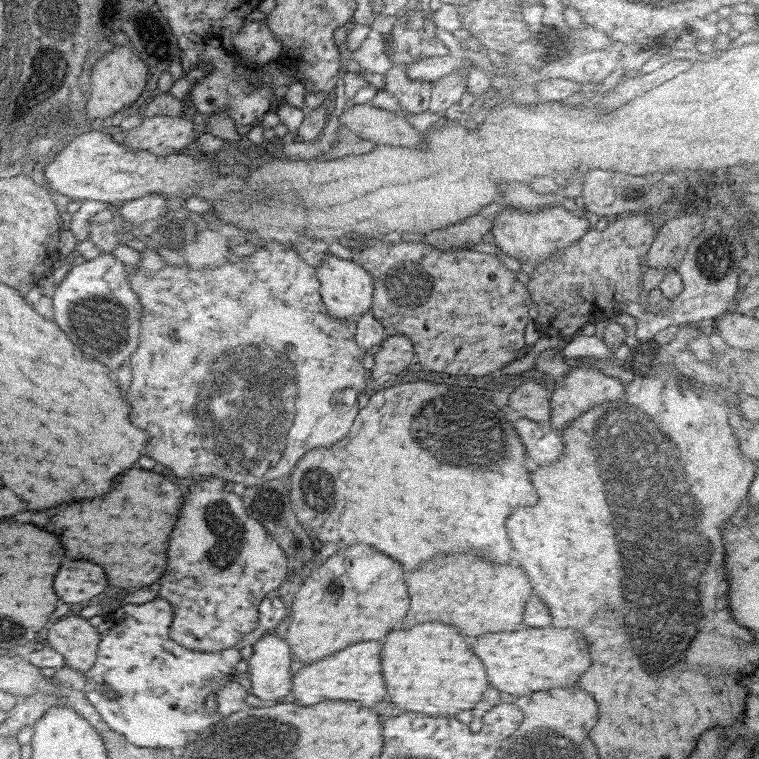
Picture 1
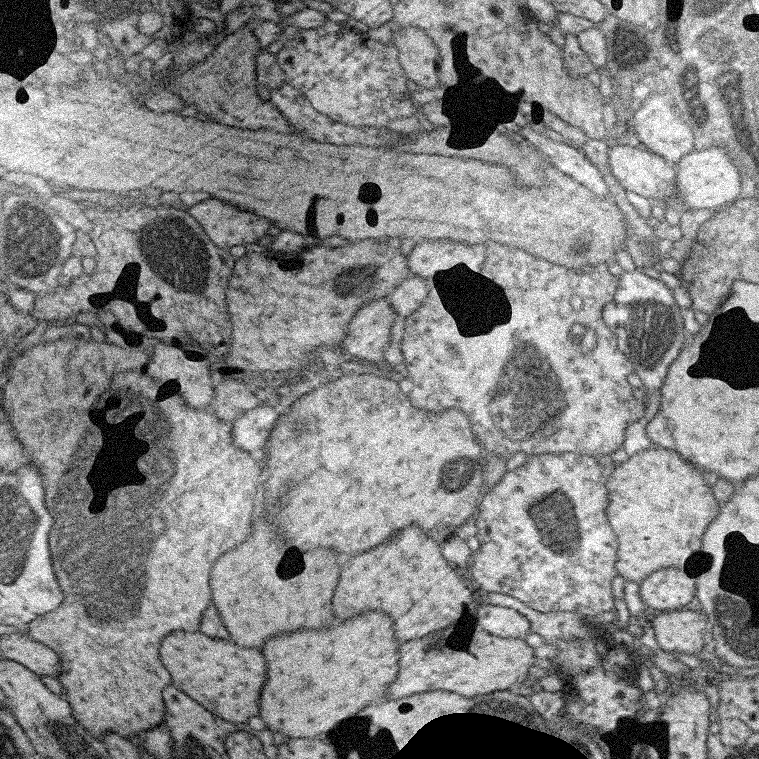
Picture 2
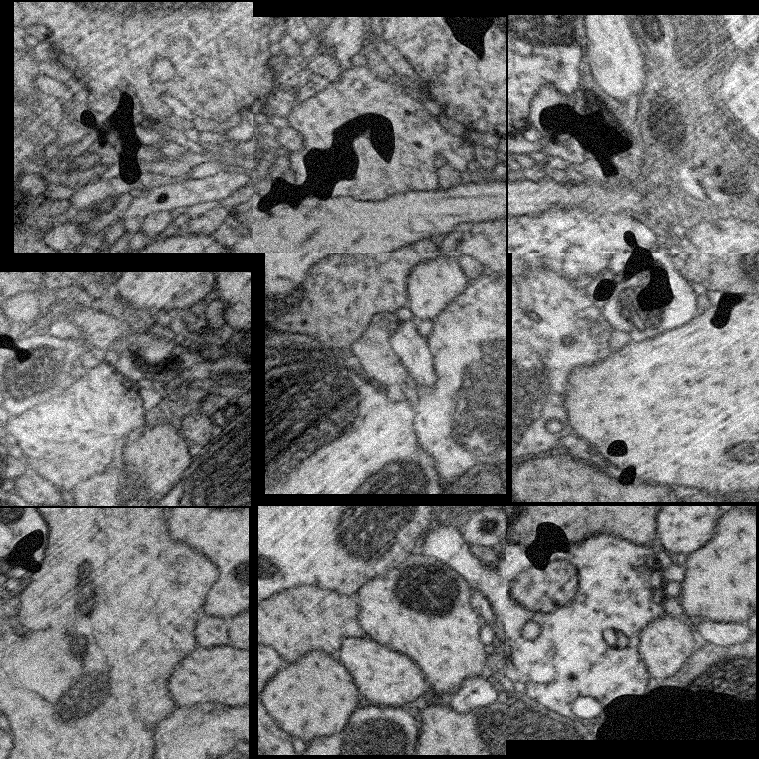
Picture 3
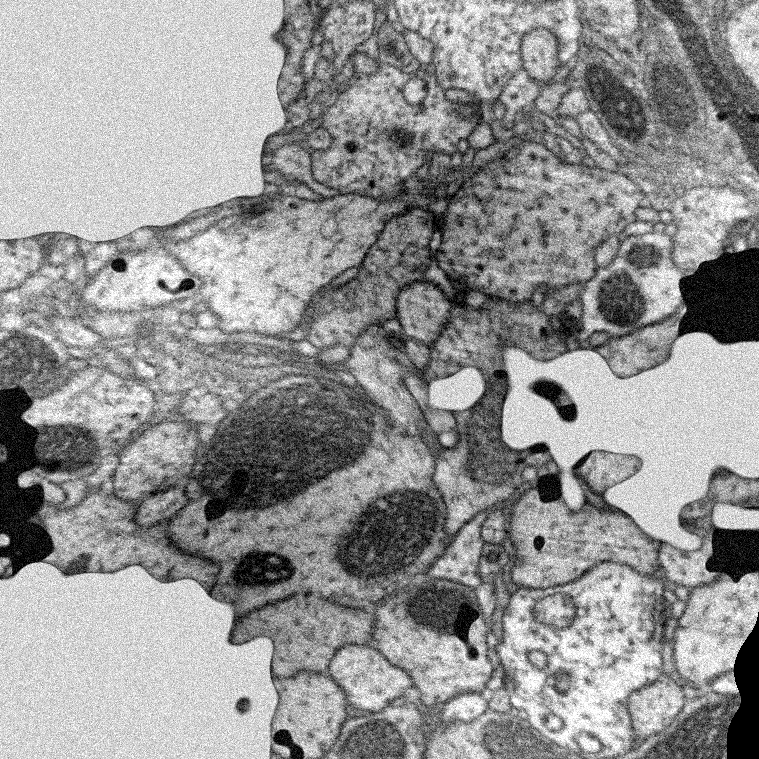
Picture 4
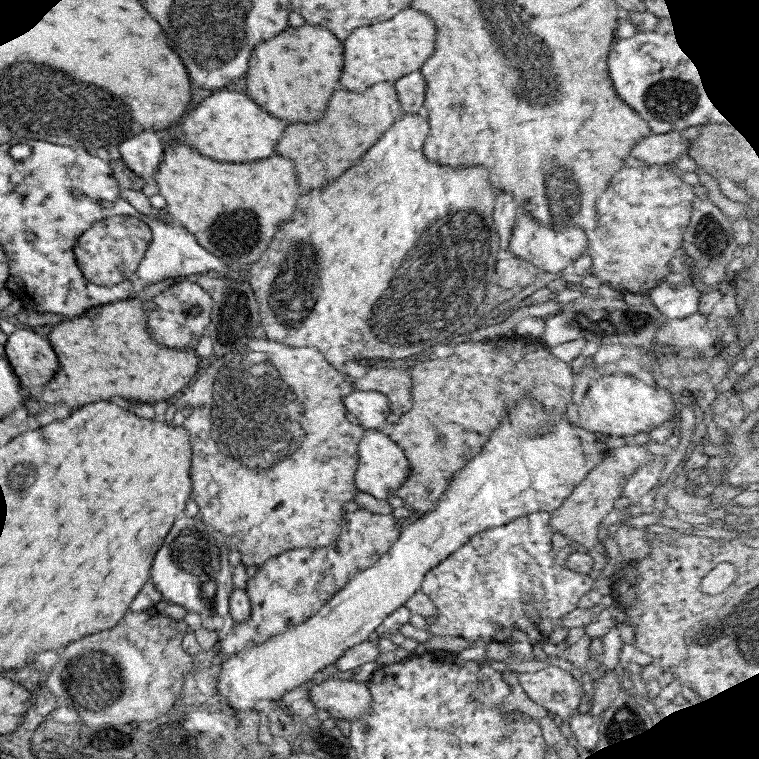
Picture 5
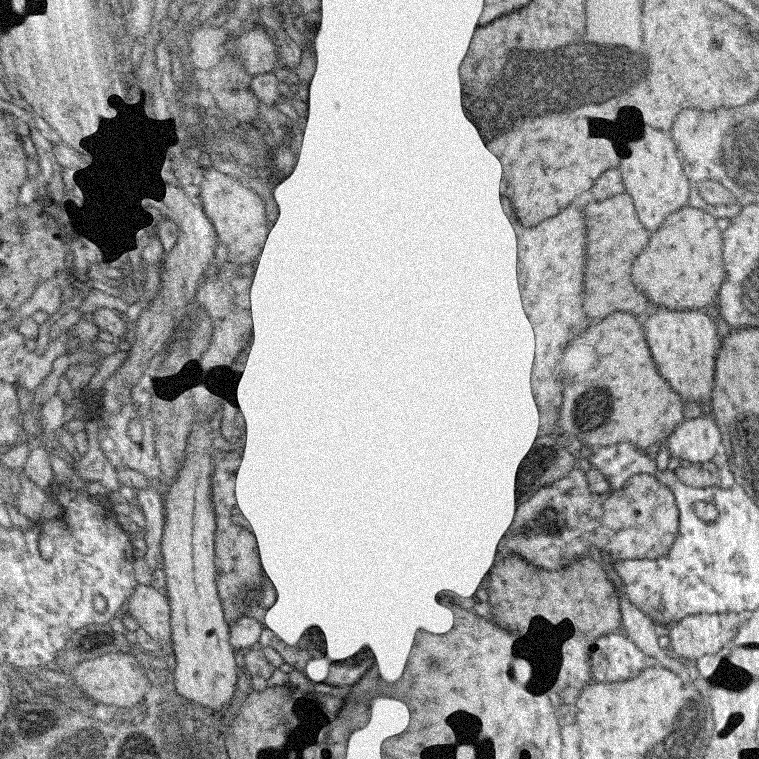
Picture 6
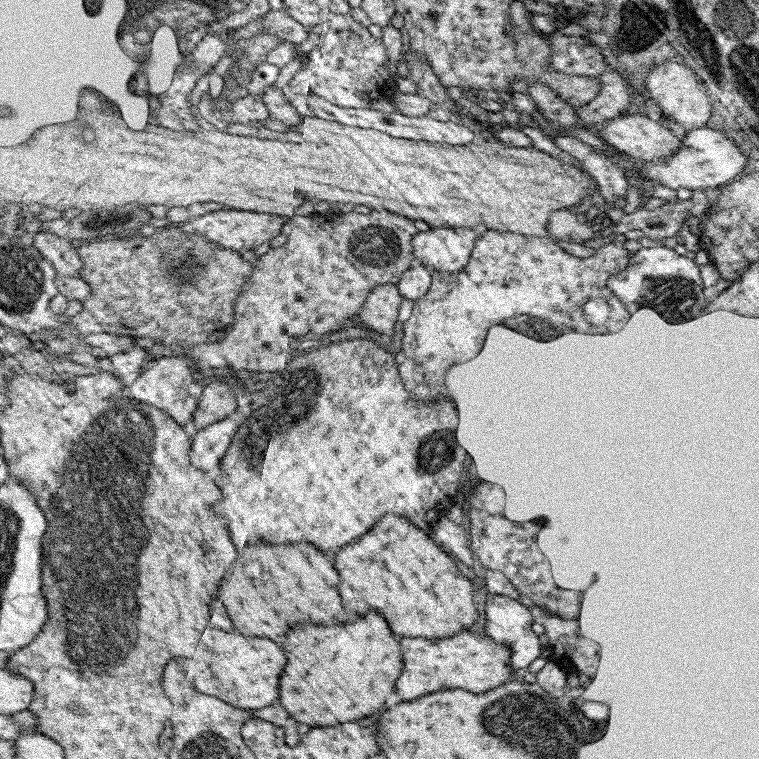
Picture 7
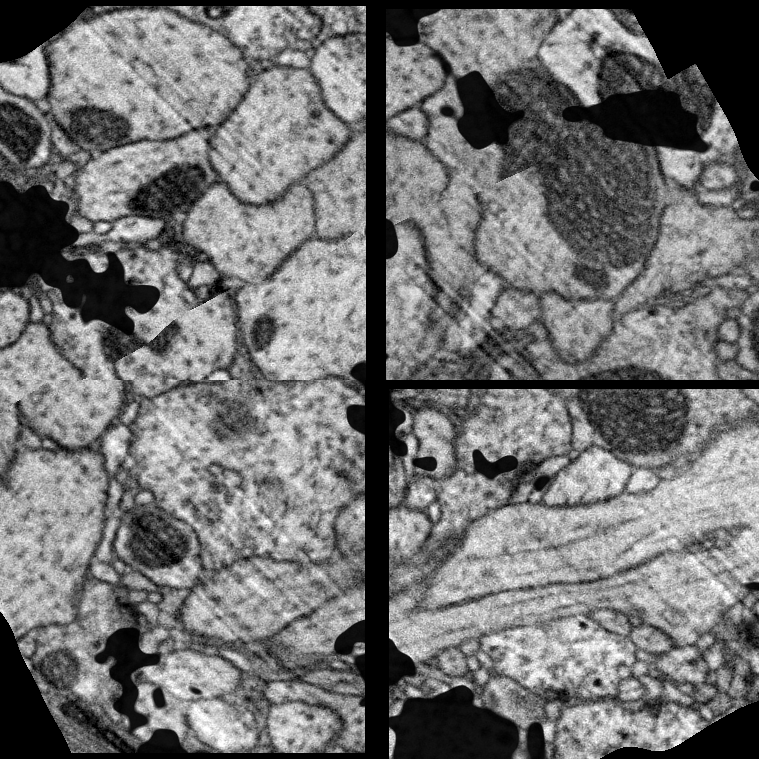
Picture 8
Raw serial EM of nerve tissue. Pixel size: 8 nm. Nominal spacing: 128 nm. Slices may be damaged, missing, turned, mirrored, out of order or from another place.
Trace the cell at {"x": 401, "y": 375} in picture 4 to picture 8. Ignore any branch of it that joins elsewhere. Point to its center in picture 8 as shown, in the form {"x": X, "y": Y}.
{"x": 433, "y": 431}

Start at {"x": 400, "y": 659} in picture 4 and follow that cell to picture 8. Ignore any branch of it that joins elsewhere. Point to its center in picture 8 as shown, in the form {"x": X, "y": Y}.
{"x": 248, "y": 242}

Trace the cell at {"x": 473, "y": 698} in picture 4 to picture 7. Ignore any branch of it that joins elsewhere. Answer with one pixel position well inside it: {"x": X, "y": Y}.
{"x": 507, "y": 620}

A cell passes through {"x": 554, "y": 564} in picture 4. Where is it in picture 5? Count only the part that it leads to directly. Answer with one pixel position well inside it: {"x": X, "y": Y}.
{"x": 113, "y": 353}

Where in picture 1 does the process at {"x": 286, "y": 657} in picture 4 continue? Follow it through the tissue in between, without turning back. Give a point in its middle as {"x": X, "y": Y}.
{"x": 478, "y": 598}

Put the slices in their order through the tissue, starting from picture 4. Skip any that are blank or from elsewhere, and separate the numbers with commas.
4, 3, 5, 6, 1, 7, 2, 8

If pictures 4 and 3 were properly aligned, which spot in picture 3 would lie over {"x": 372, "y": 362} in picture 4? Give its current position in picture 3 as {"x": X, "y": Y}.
{"x": 372, "y": 344}

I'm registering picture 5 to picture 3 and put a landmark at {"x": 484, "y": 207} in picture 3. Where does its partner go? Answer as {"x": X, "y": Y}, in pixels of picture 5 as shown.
{"x": 376, "y": 588}

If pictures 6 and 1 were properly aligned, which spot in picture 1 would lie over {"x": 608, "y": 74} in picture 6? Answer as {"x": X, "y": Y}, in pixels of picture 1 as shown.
{"x": 657, "y": 641}

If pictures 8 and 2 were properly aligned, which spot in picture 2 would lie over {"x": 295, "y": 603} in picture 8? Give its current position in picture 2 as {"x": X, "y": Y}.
{"x": 558, "y": 205}

